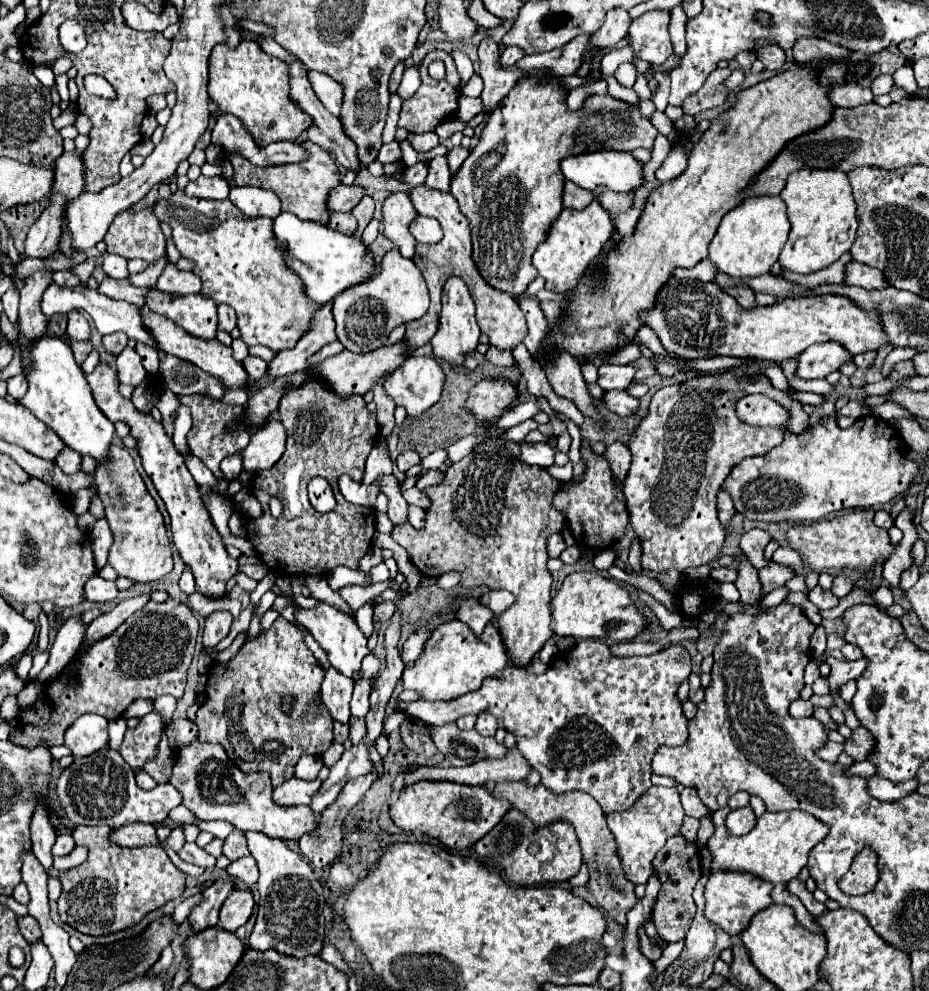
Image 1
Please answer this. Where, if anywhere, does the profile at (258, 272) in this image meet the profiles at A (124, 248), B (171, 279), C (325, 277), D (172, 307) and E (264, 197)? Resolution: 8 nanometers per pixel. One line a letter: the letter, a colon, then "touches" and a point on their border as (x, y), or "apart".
A: touches (155, 214)
B: touches (199, 280)
C: touches (291, 269)
D: touches (208, 298)
E: touches (246, 214)

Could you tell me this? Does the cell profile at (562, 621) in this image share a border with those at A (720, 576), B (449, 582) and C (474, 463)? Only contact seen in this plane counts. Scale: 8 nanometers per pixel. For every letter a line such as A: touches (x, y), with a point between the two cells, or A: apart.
A: apart
B: apart
C: touches (552, 616)

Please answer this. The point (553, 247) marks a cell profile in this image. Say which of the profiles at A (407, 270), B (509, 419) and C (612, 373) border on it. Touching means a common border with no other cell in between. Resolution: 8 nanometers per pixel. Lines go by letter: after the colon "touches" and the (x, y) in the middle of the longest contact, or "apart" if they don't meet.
A: apart
B: apart
C: apart

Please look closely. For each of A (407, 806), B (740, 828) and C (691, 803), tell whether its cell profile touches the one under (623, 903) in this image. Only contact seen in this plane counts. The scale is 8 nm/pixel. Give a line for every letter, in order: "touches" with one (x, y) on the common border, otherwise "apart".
A: touches (501, 798)
B: apart
C: apart

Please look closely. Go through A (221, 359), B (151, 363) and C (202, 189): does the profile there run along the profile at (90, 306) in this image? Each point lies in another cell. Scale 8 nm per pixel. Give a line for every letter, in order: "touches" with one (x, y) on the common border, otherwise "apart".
A: touches (146, 328)
B: touches (146, 343)
C: apart

